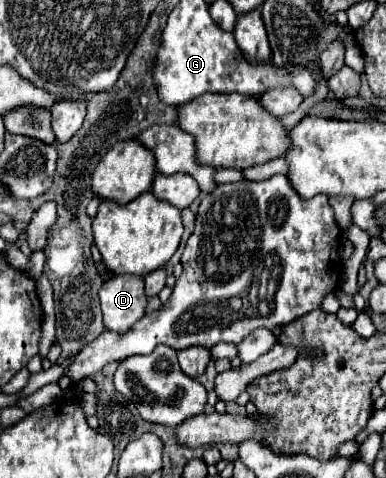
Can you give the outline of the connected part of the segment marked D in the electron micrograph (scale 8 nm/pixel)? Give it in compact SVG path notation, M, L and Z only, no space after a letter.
M116 275L104 283L98 295L108 331L128 333L146 313L144 279L138 275Z

